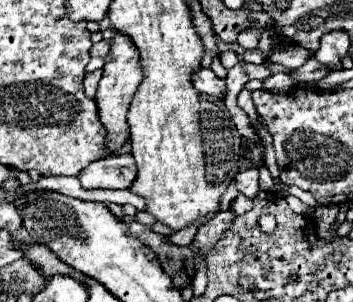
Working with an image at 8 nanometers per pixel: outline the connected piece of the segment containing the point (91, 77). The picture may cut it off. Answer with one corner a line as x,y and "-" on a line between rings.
95,70
95,72
91,72
91,74
85,74
83,86
85,86
85,94
87,94
89,98
95,96
97,86
99,86
99,80
101,80
101,74
103,74
103,70

